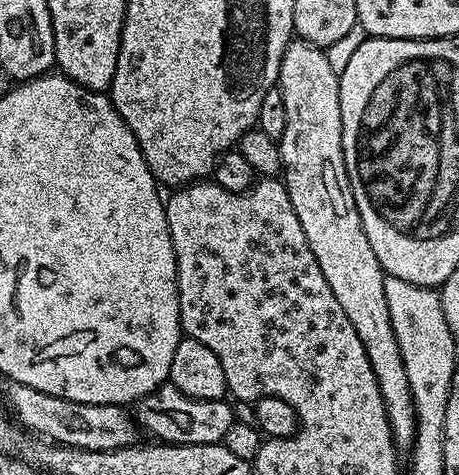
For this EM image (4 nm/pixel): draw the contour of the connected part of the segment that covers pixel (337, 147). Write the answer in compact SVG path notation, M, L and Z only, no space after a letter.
M294 40L282 57L276 89L284 96L284 112L288 112L288 124L284 128L280 145L282 174L286 191L292 200L292 208L296 208L296 216L300 216L300 228L304 228L304 236L308 236L308 244L316 256L316 264L320 264L320 272L324 272L324 280L328 280L328 288L332 288L332 296L336 296L340 308L344 308L344 316L348 316L352 328L356 328L356 336L360 336L360 344L364 344L364 352L368 352L368 360L372 364L372 372L376 376L376 384L384 400L384 412L392 428L394 445L409 448L414 445L416 408L412 404L412 388L408 388L408 372L404 372L404 356L400 356L396 332L392 332L388 300L384 300L387 275L376 260L376 252L372 252L372 244L368 244L368 236L362 227L360 212L356 208L356 200L352 196L344 164L338 74L332 68L332 64L328 64L328 56L323 47L314 46L311 42Z

